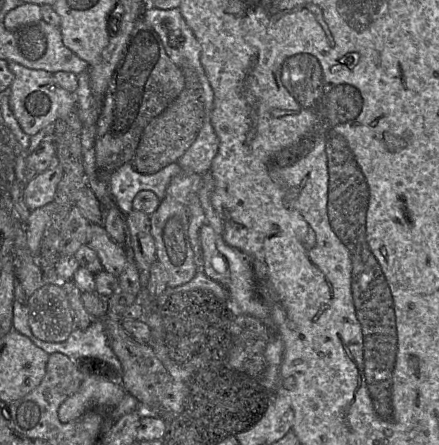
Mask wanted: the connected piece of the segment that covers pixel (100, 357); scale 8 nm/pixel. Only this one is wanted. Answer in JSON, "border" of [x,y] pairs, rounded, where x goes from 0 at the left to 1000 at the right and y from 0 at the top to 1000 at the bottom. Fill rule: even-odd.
{"border":[[[214,717],[194,742],[171,735],[144,769],[105,769],[82,755],[71,766],[114,798],[141,793],[173,813],[203,813],[205,822],[196,825],[205,836],[244,822],[251,831],[246,847],[273,856],[278,818],[248,775],[232,717]]]}

